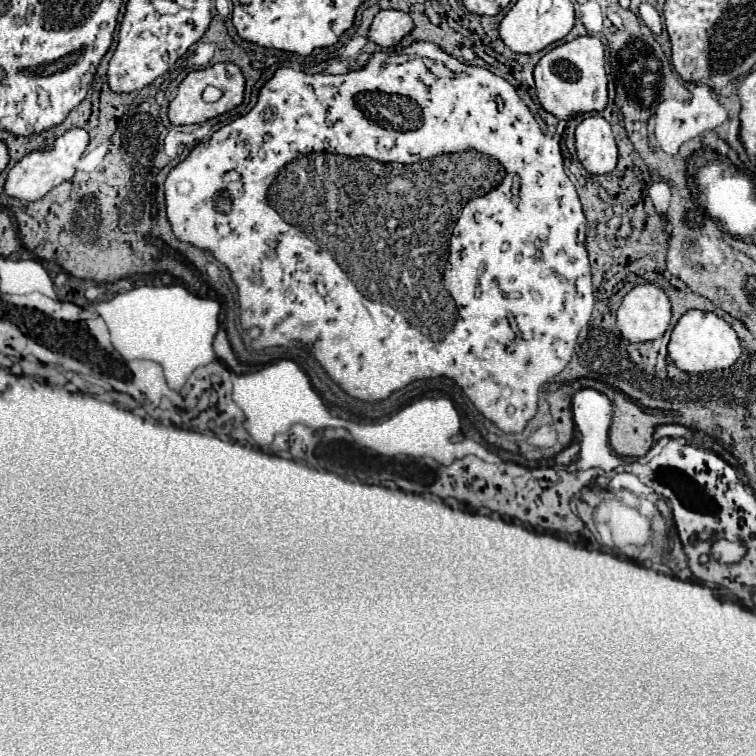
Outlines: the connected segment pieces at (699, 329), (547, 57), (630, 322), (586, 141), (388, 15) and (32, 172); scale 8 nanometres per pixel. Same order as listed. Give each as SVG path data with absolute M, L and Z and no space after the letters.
M688 310L674 326L668 342L668 356L672 358L672 362L680 370L692 374L730 368L740 358L740 352L742 352L740 340L732 330L732 326L714 312L702 312L702 310Z
M594 36L574 38L572 42L564 42L544 54L534 68L536 94L542 108L564 120L576 114L602 112L608 106L608 76L604 64L604 44Z
M648 282L634 286L618 308L618 328L632 342L662 338L670 318L672 310L666 292Z
M600 114L584 118L576 126L576 152L582 166L592 174L608 174L616 168L618 148L610 122Z
M380 10L372 22L368 38L382 48L394 48L412 30L414 30L414 22L408 14L398 10Z
M72 128L58 136L48 150L36 150L26 154L8 174L6 180L6 194L20 198L20 200L40 200L46 192L50 192L54 186L70 180L76 172L76 164L82 158L86 146L90 142L90 134L84 128Z

